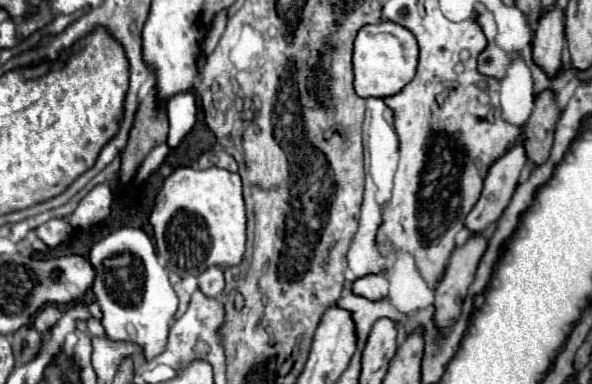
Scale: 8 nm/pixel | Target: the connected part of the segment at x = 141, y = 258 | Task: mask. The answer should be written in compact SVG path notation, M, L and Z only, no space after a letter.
M119 228L99 240L89 254L95 268L93 292L103 310L103 328L109 340L135 342L143 346L145 358L153 360L165 350L167 332L177 312L177 294L169 282L167 270L157 262L155 246L141 228Z

